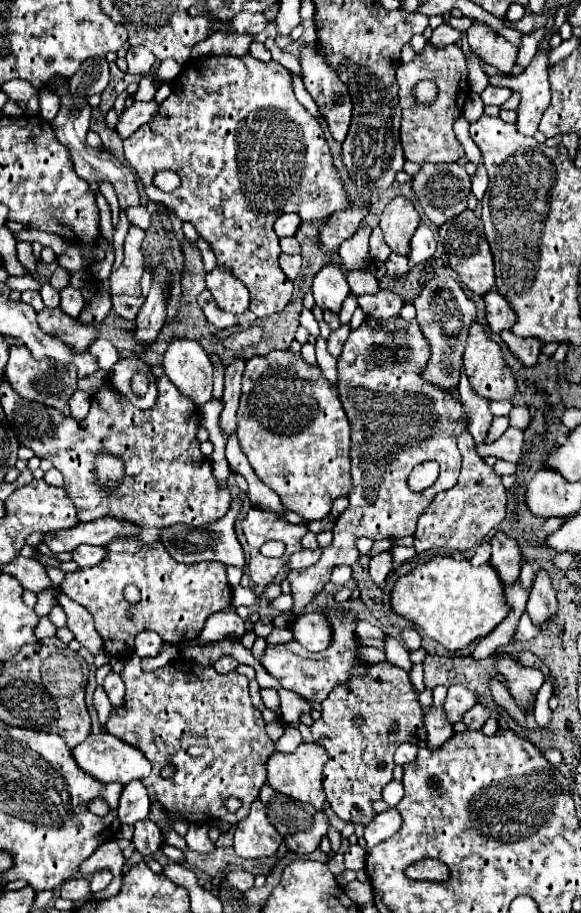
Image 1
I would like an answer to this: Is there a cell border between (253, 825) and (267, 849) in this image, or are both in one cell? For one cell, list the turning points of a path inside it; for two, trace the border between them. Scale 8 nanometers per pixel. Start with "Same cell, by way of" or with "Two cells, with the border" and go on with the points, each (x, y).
Same cell, by way of (255, 847)

